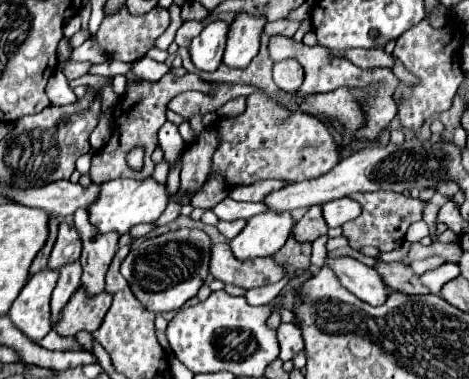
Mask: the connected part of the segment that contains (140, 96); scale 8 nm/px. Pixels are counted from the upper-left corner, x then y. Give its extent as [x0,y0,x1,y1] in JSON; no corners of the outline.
[89,74,215,184]

